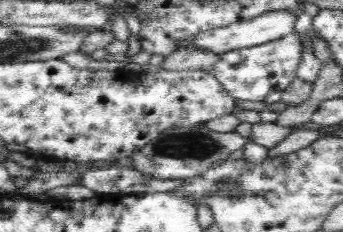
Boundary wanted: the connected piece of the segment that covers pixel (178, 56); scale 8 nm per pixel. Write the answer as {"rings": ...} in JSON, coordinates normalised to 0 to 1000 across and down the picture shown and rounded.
{"rings":[[[519,211],[478,246],[466,302],[513,310],[583,302],[609,306],[638,241],[566,211]]]}

